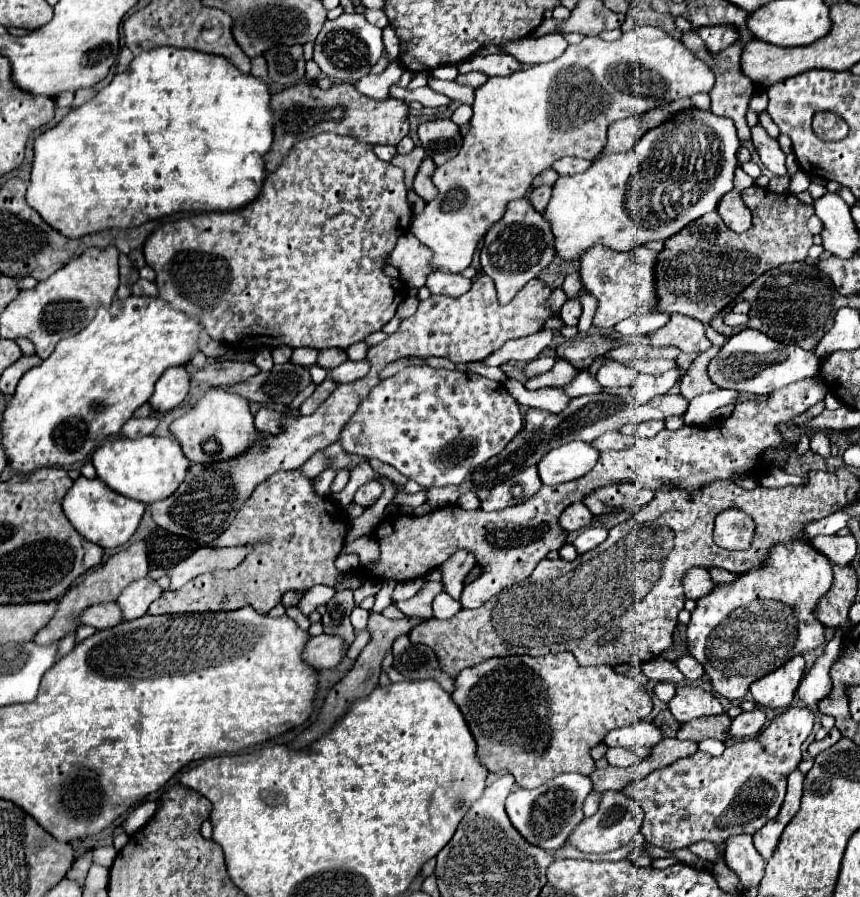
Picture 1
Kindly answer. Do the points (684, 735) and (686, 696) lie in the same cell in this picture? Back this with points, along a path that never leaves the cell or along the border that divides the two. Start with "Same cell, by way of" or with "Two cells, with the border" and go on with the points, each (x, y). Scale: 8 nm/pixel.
Two cells, with the border (682, 724), (688, 723), (693, 719), (698, 719), (699, 717), (717, 716), (721, 715), (721, 713), (724, 713)

